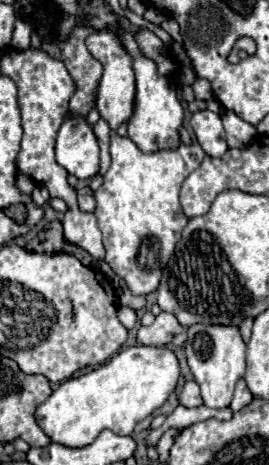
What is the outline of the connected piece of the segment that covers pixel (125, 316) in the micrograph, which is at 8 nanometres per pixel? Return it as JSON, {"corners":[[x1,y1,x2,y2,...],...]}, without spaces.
{"corners":[[120,306,118,308,118,318,120,318,120,322,130,330,134,324,136,324,136,312,132,310,132,308,128,308,128,306]]}

